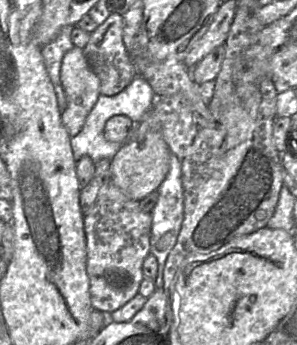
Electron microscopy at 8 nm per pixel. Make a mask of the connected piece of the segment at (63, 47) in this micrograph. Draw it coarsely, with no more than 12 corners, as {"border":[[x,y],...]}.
{"border":[[72,25],[62,27],[42,47],[45,67],[61,112],[66,96],[60,70],[64,55],[74,47]]}

